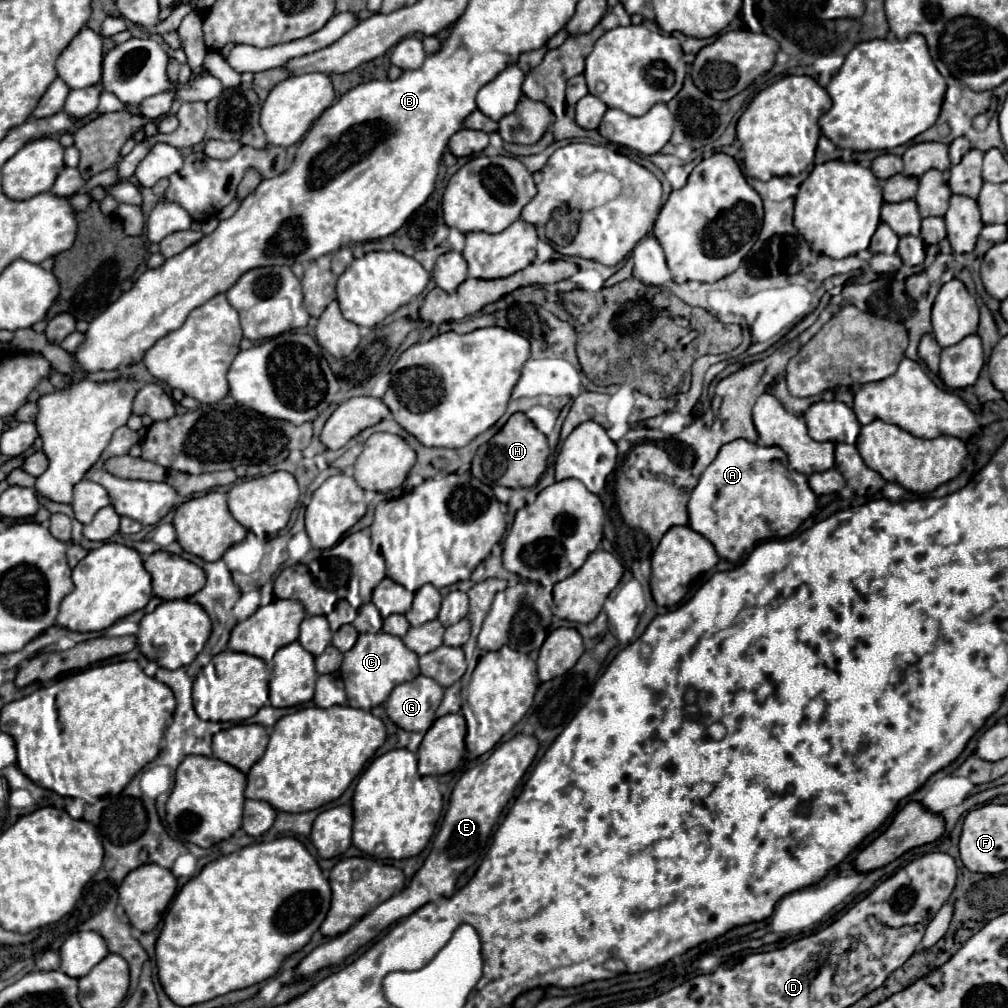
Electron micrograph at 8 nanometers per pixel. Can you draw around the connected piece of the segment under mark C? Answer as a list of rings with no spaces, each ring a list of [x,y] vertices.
[[[385,632],[377,634],[361,634],[355,642],[355,648],[351,652],[345,652],[343,664],[341,664],[341,678],[347,692],[347,704],[361,710],[371,710],[375,706],[381,706],[391,690],[407,680],[413,680],[419,674],[419,656],[409,650],[399,636],[391,636]]]

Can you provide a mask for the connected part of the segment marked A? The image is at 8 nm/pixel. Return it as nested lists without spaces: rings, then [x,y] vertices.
[[[733,440],[723,444],[717,458],[701,474],[699,484],[689,498],[689,526],[703,534],[717,550],[721,558],[729,562],[739,562],[747,552],[751,552],[755,542],[787,538],[793,534],[815,510],[817,496],[807,484],[807,476],[795,472],[789,466],[787,454],[779,446],[757,446],[747,440]]]

